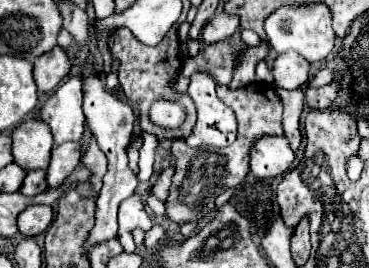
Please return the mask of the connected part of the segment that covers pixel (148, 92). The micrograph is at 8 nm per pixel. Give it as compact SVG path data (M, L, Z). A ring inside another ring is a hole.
M176 22L168 36L154 48L148 48L144 44L140 44L132 32L128 28L118 28L112 32L110 36L110 48L112 52L118 56L120 60L120 70L118 70L118 80L120 80L120 86L124 90L124 96L128 100L128 104L138 112L138 122L140 122L140 128L142 132L146 134L154 134L161 142L167 138L187 138L194 128L197 120L196 108L194 108L194 102L188 94L180 94L172 88L174 80L178 78L180 74L180 68L182 68L182 60L180 60L180 40L178 40L178 26L180 22ZM158 98L166 98L166 100L176 100L176 102L182 102L186 106L186 122L178 128L178 130L162 130L158 126L154 126L150 120L148 120L148 106L152 100L158 100Z

